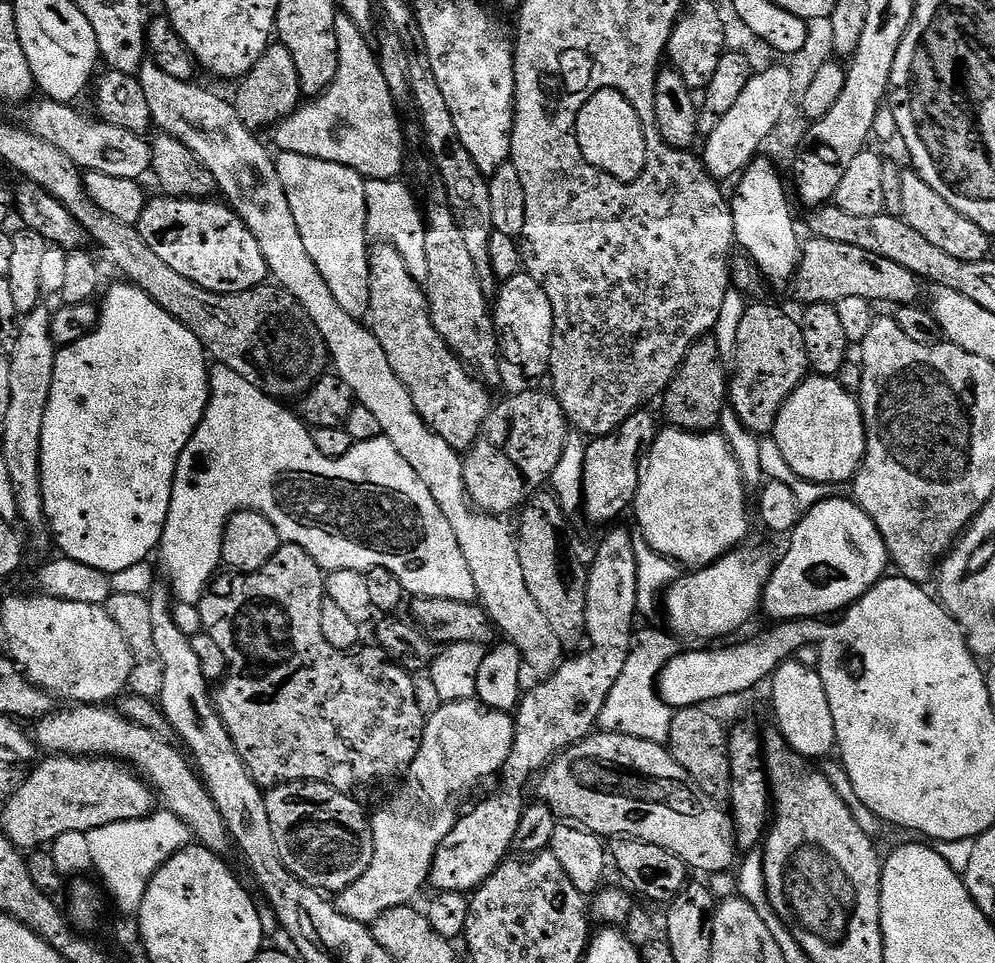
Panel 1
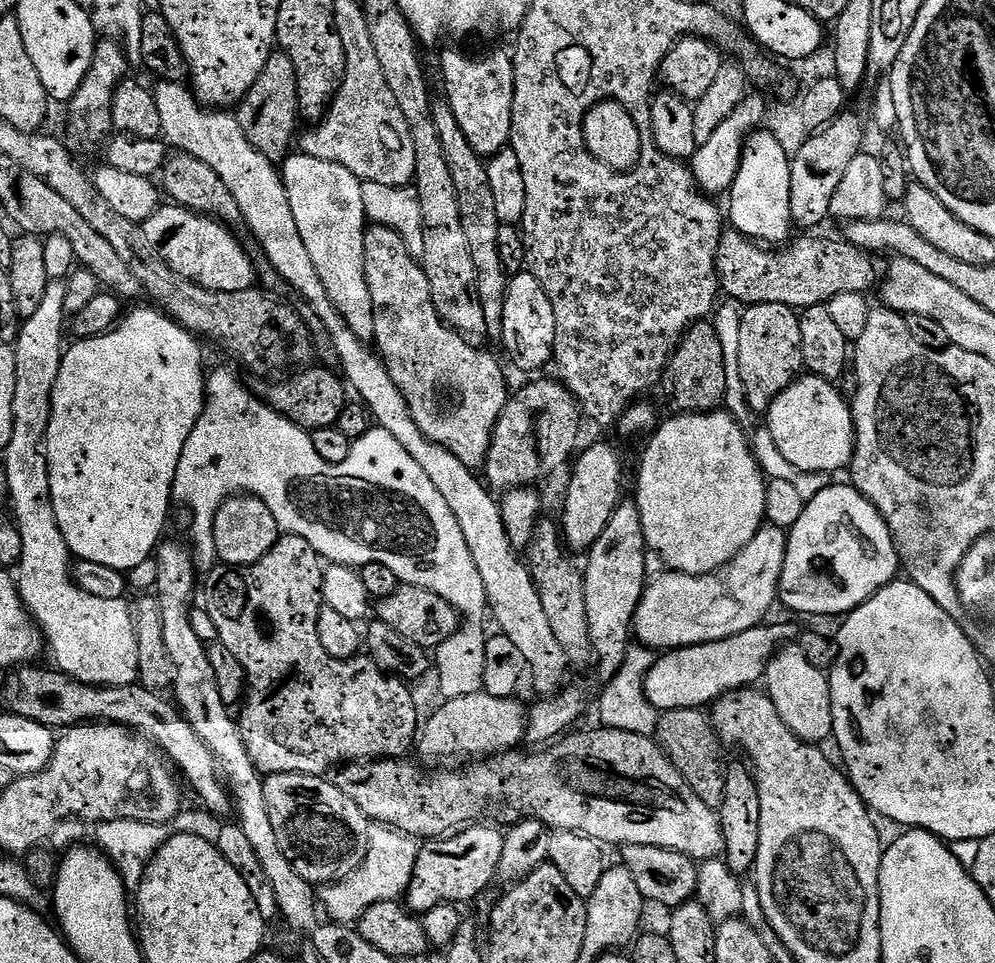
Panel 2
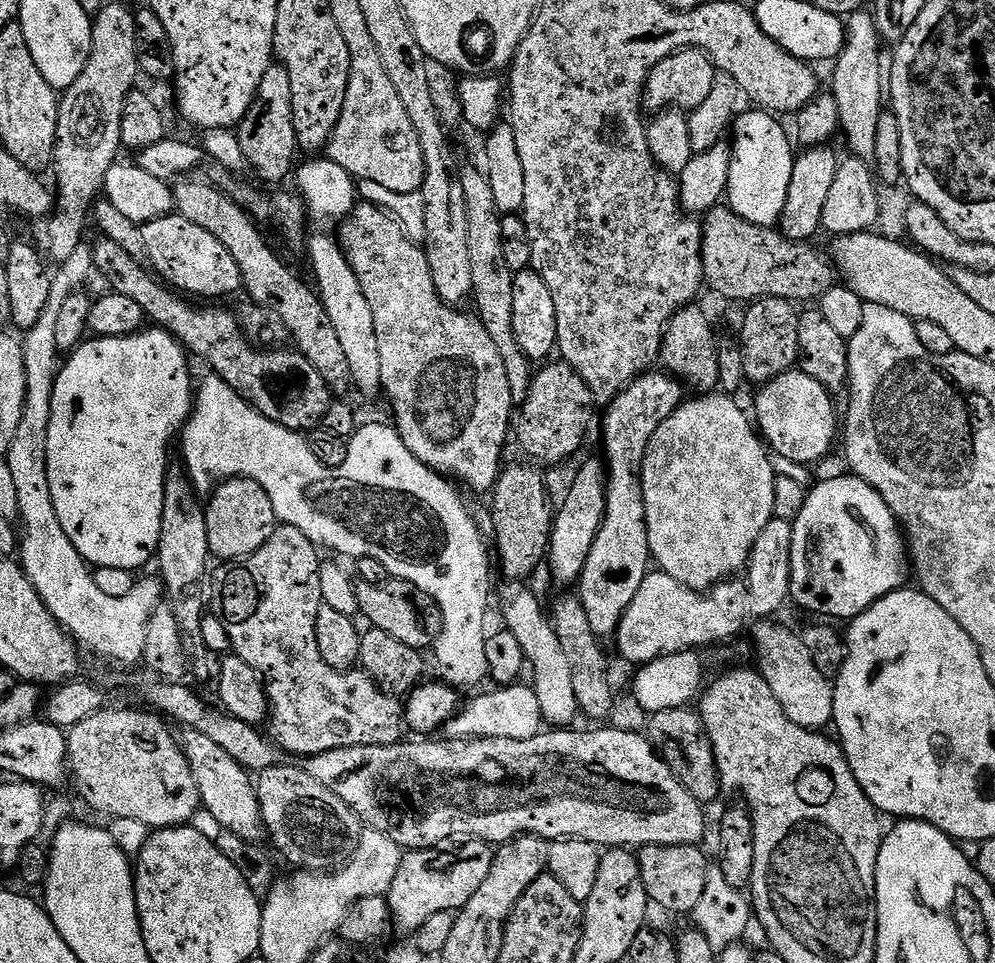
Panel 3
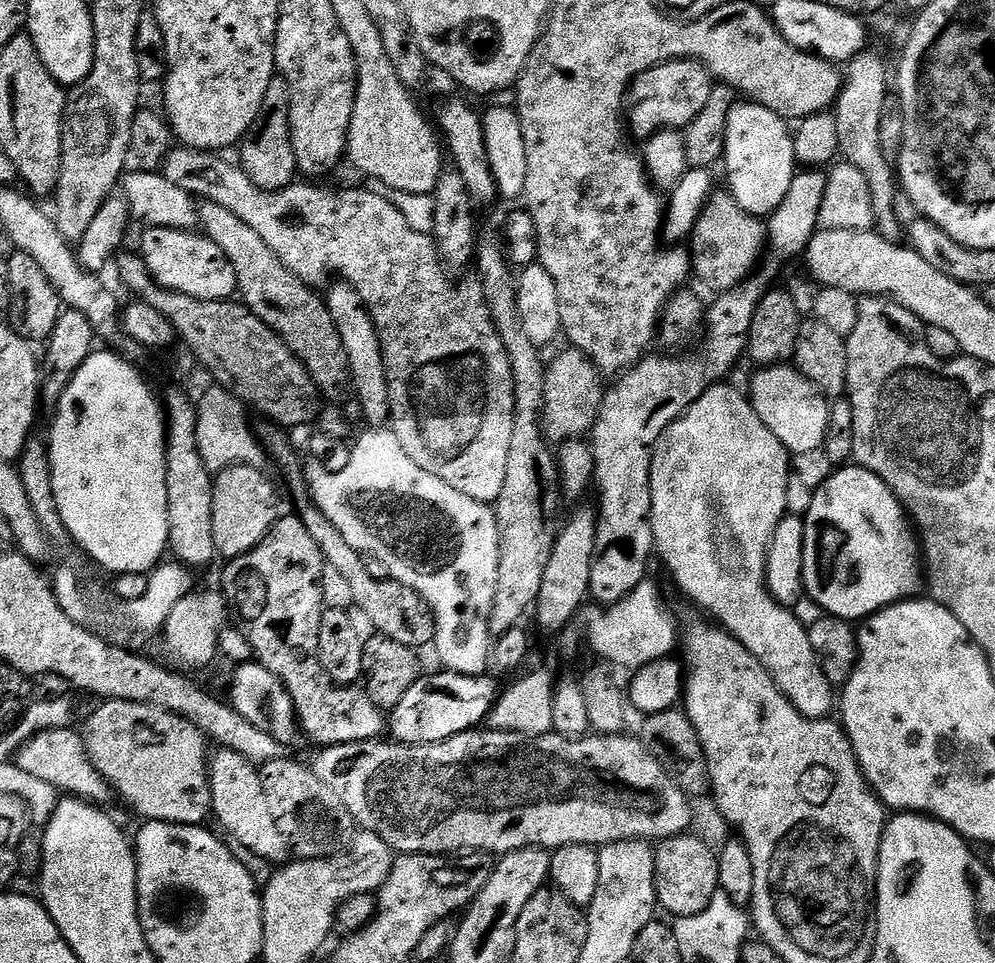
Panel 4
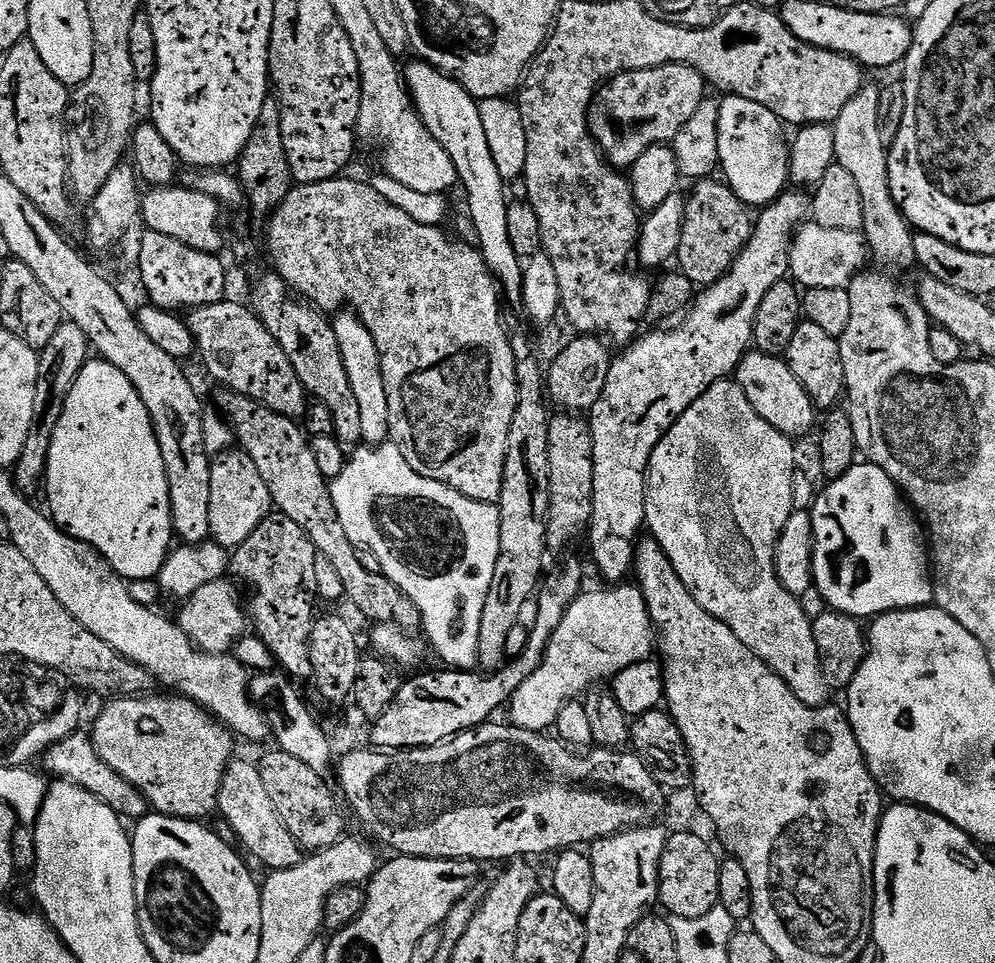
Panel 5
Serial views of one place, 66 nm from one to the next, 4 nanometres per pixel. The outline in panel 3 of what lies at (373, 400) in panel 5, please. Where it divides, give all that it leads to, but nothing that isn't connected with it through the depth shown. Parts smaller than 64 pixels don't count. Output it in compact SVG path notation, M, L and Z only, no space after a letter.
M309 235L306 240L308 256L312 259L312 272L316 275L315 287L326 314L330 314L330 322L334 322L334 330L338 330L338 338L342 341L342 351L350 362L350 374L355 391L364 396L380 396L382 389L382 349L378 346L378 330L374 330L374 314L370 310L370 302L366 302L366 294L362 294L362 286L354 274L344 251L335 239L328 236Z

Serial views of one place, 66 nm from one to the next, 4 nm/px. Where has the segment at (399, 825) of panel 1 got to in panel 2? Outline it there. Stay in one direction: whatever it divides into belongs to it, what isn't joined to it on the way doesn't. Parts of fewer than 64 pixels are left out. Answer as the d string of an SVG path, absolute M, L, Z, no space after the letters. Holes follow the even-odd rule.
M486 691L466 694L466 698L444 700L441 708L429 720L427 717L423 721L418 752L420 748L425 756L423 759L428 761L440 760L443 756L487 758L497 752L519 749L526 736L526 708L518 701L516 698L494 698ZM379 822L369 823L368 853L362 866L358 866L354 874L342 878L337 884L325 884L319 889L318 900L323 911L335 923L352 926L370 906L378 902L400 900L408 891L410 878L414 874L416 855L420 850L421 845L405 832L398 832Z

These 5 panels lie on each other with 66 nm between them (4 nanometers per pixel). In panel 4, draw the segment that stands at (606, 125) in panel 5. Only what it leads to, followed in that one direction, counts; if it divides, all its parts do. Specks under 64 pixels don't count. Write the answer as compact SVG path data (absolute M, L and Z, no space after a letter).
M667 60L665 64L654 66L641 76L636 77L630 85L630 107L626 112L627 127L630 132L630 127L632 127L633 134L640 142L648 140L656 132L667 128L683 130L687 128L691 120L698 118L698 114L702 114L702 106L706 106L706 102L710 102L713 87L712 75L697 60Z

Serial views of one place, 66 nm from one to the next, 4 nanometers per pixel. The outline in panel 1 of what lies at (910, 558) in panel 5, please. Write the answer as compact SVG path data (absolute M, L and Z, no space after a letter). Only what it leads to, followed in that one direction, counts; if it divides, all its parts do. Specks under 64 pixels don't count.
M847 498L848 500L820 500L812 509L805 511L801 515L798 526L792 533L790 533L790 539L792 540L788 544L788 549L784 552L784 557L777 559L775 561L772 577L768 579L768 584L764 587L764 598L762 601L762 612L763 615L768 615L772 622L796 620L796 619L806 619L808 617L817 618L828 618L831 612L836 612L835 614L843 613L845 610L852 607L857 600L861 600L869 590L872 589L879 580L884 579L886 573L890 568L890 561L888 559L888 551L884 545L884 539L880 531L874 526L874 522L867 516L864 511L860 509L860 505L856 503L855 499Z

